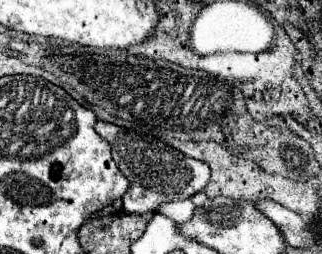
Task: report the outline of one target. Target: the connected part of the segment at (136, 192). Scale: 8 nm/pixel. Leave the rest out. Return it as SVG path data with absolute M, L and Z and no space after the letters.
M98 122L96 132L110 142L112 156L118 168L130 180L130 188L122 198L124 210L128 214L154 214L162 204L192 198L194 194L202 192L210 182L208 164L184 156L162 140L150 140L108 122Z

